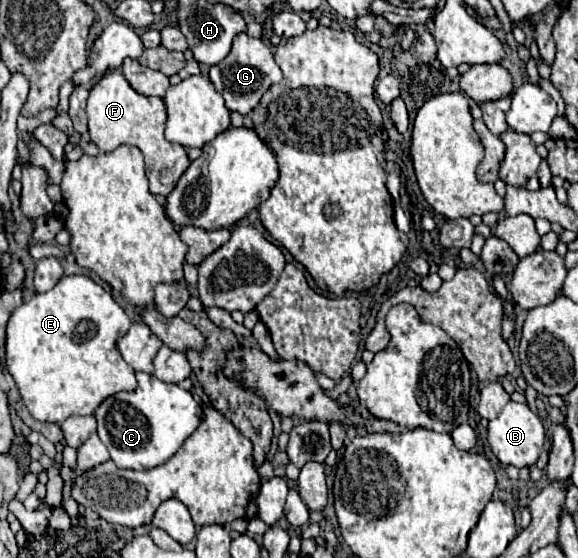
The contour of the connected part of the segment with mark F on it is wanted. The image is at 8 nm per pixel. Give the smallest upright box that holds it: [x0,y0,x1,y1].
[88,69,190,195]

